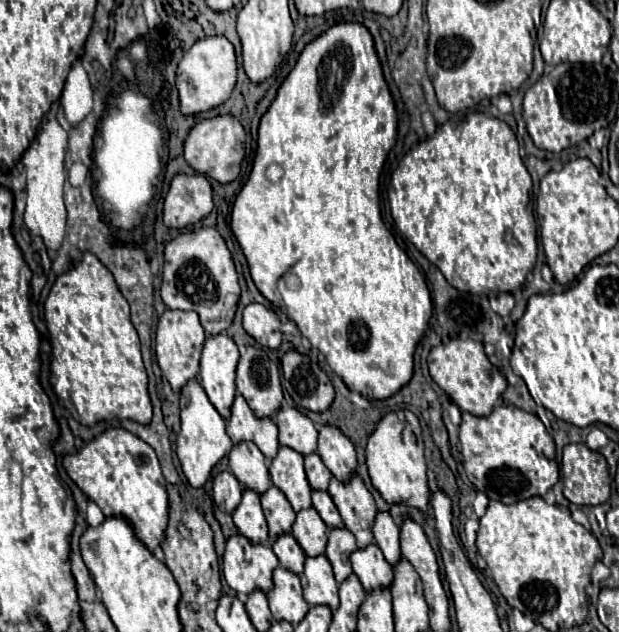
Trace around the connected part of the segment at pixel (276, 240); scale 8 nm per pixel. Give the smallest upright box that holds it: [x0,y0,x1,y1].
[230,21,432,399]

